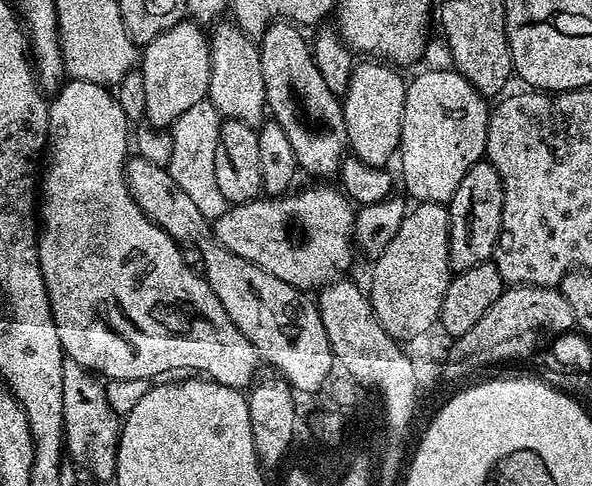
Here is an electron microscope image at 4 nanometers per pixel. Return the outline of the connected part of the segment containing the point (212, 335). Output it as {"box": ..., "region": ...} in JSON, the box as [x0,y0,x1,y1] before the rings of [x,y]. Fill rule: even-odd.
{"box":[37,80,263,391],"region":[[[66,80],[57,90],[49,106],[49,139],[47,142],[47,158],[49,166],[44,166],[43,180],[39,185],[39,232],[37,234],[37,254],[39,267],[43,275],[43,283],[47,287],[47,299],[51,307],[51,315],[55,319],[55,331],[59,331],[59,343],[66,358],[75,360],[83,368],[100,375],[110,377],[113,381],[145,381],[148,377],[161,379],[164,373],[177,375],[180,369],[194,369],[194,374],[204,375],[208,380],[217,381],[223,387],[231,387],[242,391],[248,390],[258,380],[257,368],[263,362],[255,347],[247,337],[239,331],[239,327],[231,321],[222,303],[216,298],[205,278],[187,267],[181,254],[182,246],[171,238],[163,229],[150,221],[133,201],[125,182],[125,165],[131,153],[131,129],[125,118],[125,109],[112,97],[110,90],[103,85],[86,81]]]}

